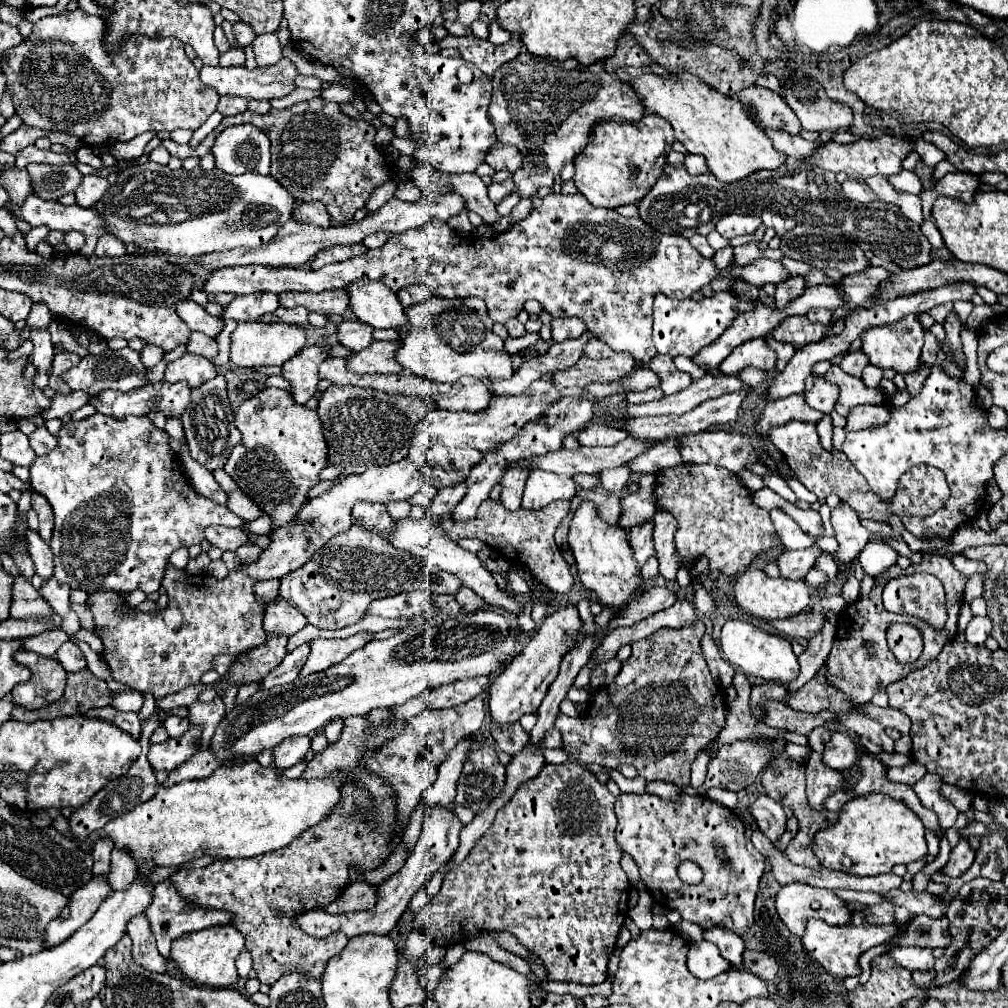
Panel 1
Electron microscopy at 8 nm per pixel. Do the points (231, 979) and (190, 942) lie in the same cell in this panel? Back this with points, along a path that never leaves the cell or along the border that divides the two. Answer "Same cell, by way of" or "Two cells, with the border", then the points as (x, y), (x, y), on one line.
Same cell, by way of (202, 969)

